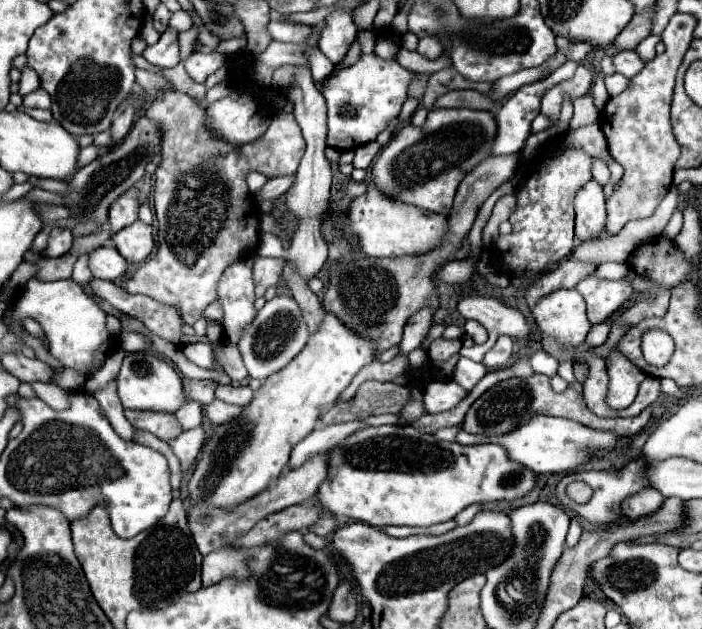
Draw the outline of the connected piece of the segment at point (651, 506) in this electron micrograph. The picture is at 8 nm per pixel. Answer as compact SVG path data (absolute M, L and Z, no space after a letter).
M647 488L623 502L623 516L627 516L631 522L641 520L657 512L657 508L661 508L663 502L665 496L661 496L661 492L657 492L655 488Z

